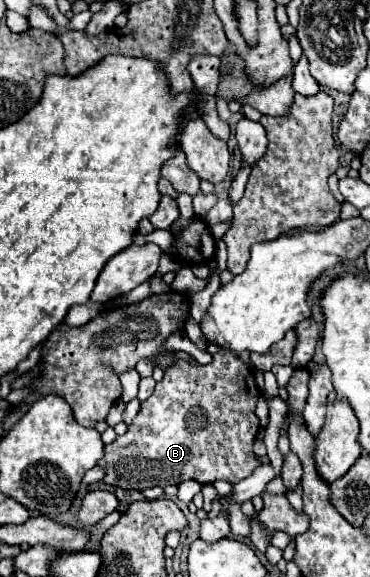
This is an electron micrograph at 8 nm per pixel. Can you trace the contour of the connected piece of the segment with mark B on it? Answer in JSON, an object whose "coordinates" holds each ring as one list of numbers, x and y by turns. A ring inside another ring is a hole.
{"coordinates":[[217,352,213,354,213,362,207,366,177,360,169,366,169,370,165,370,165,376,157,382,155,392,141,404,141,410,129,424,127,434,105,446,105,456,97,462,105,470,103,484,123,490,145,490,151,486,165,488,167,484,181,484,183,480,211,484,215,480,239,482,251,476,253,470,261,466,253,454,253,442,261,426,255,416,255,402,259,394,253,372,235,352]]}

